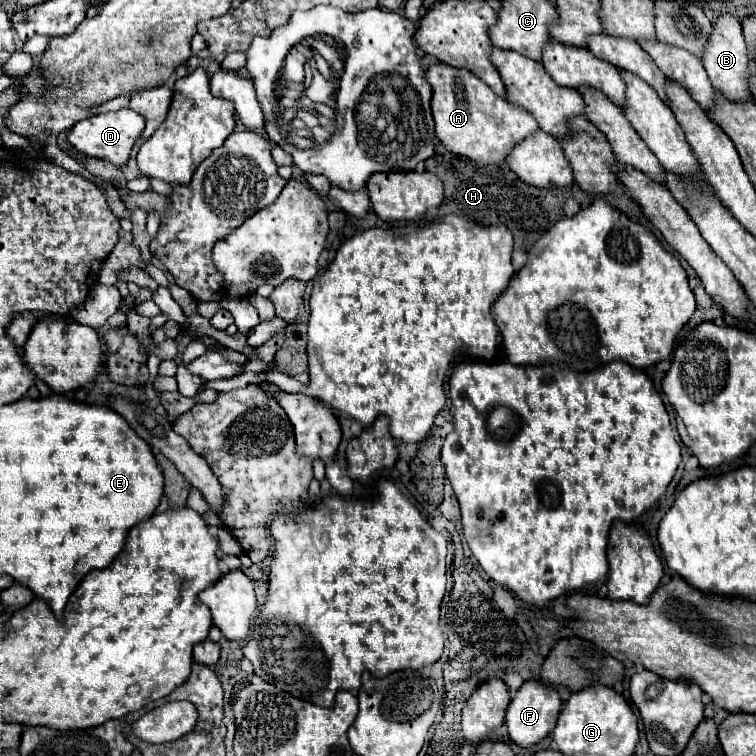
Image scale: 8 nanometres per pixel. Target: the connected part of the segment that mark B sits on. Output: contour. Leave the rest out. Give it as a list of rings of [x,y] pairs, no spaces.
[[[720,16],[718,22],[714,24],[710,42],[706,46],[706,52],[702,56],[702,64],[708,72],[708,78],[714,86],[716,92],[720,92],[722,96],[726,96],[732,102],[742,102],[742,100],[750,100],[752,92],[750,92],[750,58],[748,58],[748,50],[746,50],[746,40],[742,34],[742,26],[738,20],[734,20],[732,16]]]

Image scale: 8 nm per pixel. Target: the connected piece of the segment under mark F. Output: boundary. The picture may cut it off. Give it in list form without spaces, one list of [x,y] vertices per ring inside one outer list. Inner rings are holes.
[[[534,680],[524,682],[506,710],[506,728],[508,728],[510,740],[518,748],[532,748],[532,746],[540,744],[554,730],[556,720],[560,716],[560,708],[562,708],[560,696],[552,686],[544,686]]]

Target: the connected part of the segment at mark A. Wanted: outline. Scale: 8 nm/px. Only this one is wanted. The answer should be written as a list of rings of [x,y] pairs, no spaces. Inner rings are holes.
[[[436,64],[426,70],[426,80],[432,86],[432,116],[436,122],[438,140],[458,156],[474,156],[474,162],[498,166],[522,140],[540,130],[534,116],[522,108],[514,108],[508,100],[496,96],[488,84],[464,68]]]

